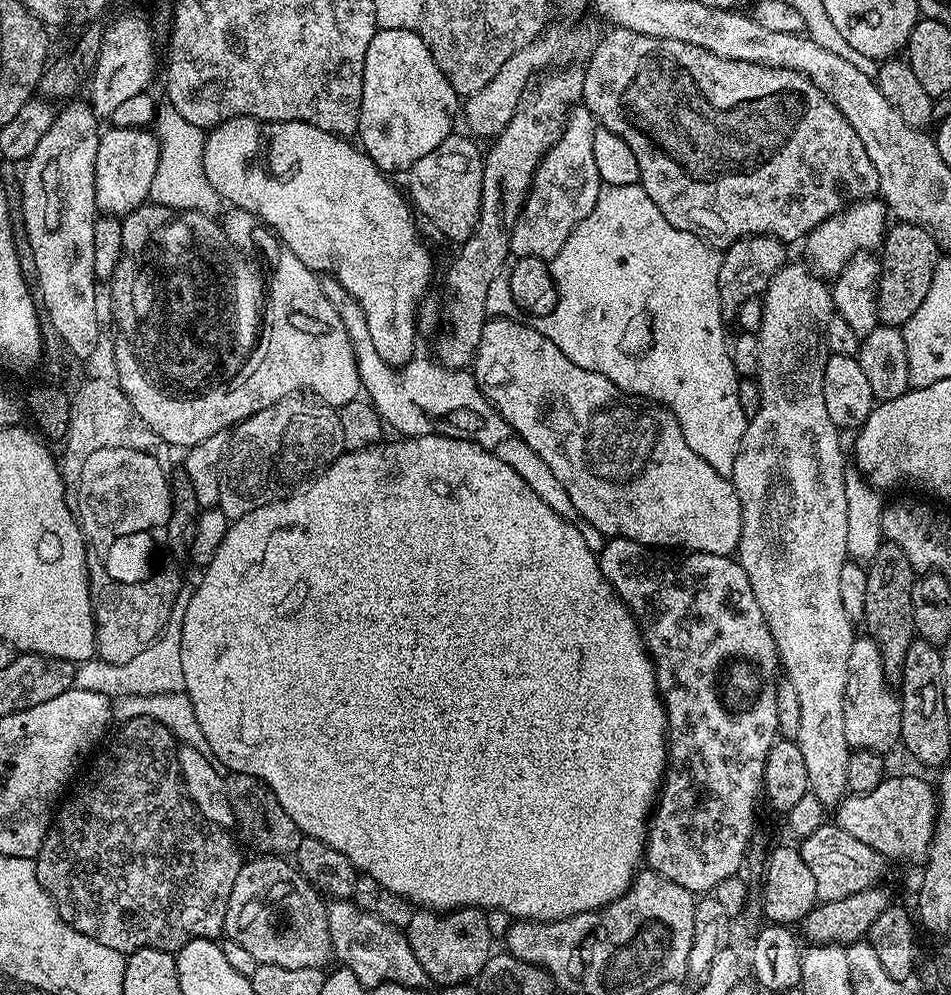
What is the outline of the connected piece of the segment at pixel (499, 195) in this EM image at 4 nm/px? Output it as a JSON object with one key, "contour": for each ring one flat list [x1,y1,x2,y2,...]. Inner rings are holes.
{"contour":[[560,70,557,76,544,74,539,77,537,84,533,83,524,97,518,102,518,110,514,110,514,118,502,129,500,135,491,141,492,149,487,149,484,156,484,173,482,174,482,206,478,214,478,222,470,234,460,245,460,253,452,260,448,268,448,292,452,295,452,301,448,304,448,332,436,340,436,356,445,369,457,370,473,363,476,359,476,351,480,349,480,339,484,323,490,318,488,312,488,291,500,272,504,263,507,265,510,260,512,247,510,238,514,226,524,209,524,203,528,192,532,188,532,176,538,170,542,158,558,142,565,124,568,123,568,114,573,108,581,103,584,95,584,74,583,71,570,72,574,70]]}

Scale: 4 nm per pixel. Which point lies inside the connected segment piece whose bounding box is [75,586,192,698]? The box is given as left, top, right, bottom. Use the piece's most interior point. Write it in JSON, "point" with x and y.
{"point":[158,670]}

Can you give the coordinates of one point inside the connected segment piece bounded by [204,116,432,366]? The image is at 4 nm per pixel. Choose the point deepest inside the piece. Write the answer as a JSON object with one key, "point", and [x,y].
{"point":[331,206]}

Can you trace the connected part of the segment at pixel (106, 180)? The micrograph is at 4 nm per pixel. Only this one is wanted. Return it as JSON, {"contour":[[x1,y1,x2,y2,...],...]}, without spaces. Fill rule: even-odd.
{"contour":[[108,126,101,131,96,155,94,190,96,206,101,213,123,218,127,212,149,203,150,182,158,168,160,141,148,128,118,128]]}

